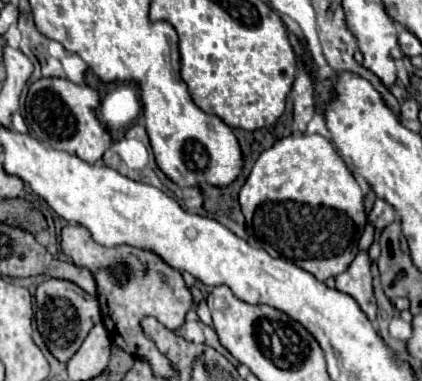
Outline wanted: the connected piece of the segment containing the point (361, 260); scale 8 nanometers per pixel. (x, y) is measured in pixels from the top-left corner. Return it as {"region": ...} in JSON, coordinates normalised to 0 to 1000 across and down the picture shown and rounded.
{"region":[[[853,661],[839,688],[796,724],[796,761],[829,772],[858,819],[886,845],[891,840],[891,787],[882,766],[882,714],[877,714],[877,682],[867,661]]]}

